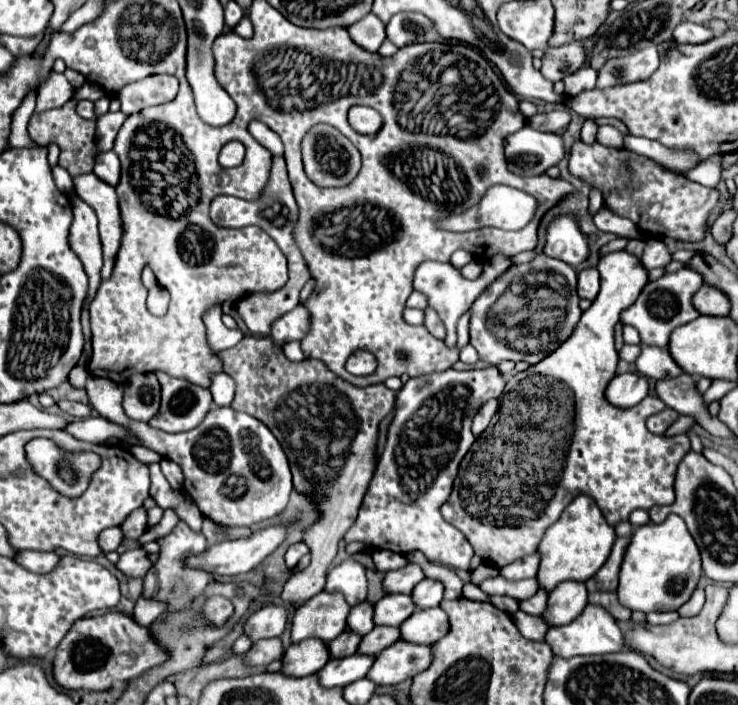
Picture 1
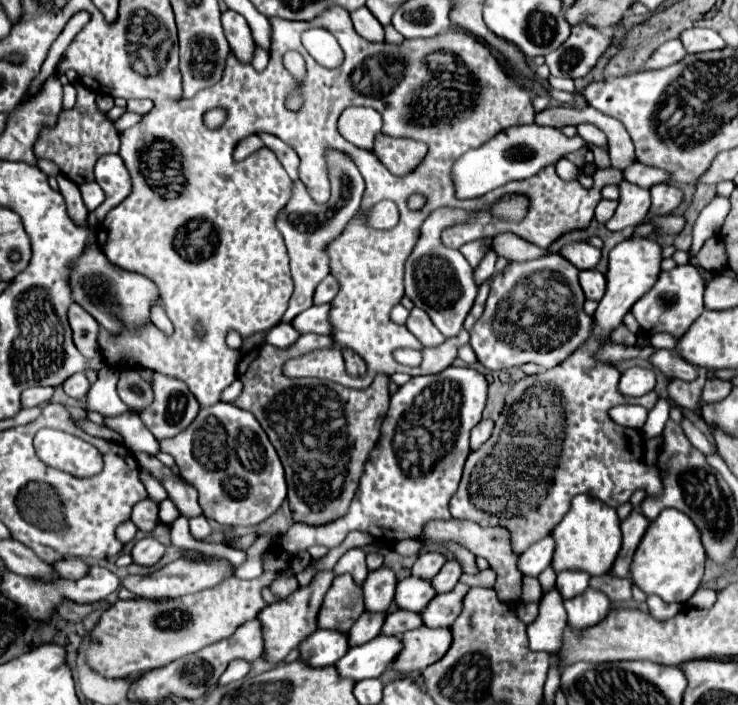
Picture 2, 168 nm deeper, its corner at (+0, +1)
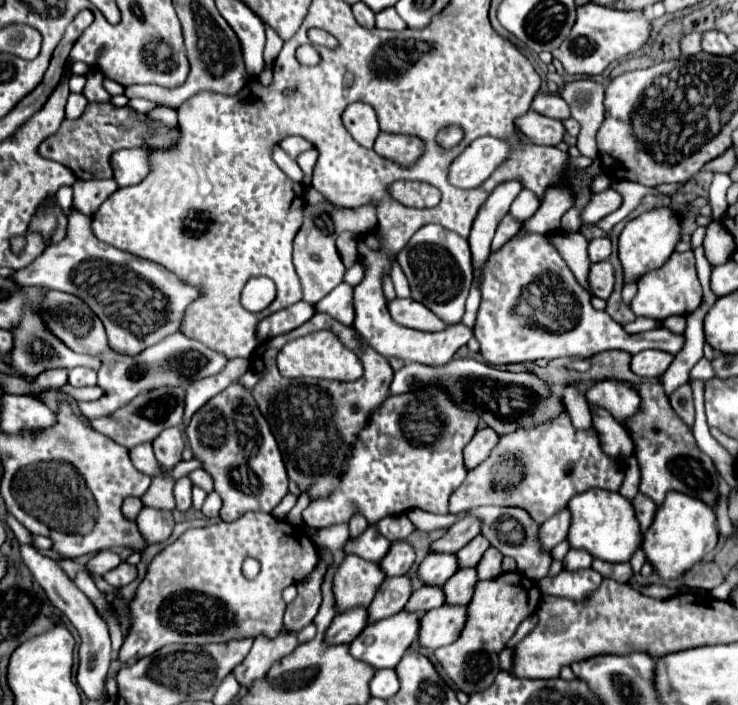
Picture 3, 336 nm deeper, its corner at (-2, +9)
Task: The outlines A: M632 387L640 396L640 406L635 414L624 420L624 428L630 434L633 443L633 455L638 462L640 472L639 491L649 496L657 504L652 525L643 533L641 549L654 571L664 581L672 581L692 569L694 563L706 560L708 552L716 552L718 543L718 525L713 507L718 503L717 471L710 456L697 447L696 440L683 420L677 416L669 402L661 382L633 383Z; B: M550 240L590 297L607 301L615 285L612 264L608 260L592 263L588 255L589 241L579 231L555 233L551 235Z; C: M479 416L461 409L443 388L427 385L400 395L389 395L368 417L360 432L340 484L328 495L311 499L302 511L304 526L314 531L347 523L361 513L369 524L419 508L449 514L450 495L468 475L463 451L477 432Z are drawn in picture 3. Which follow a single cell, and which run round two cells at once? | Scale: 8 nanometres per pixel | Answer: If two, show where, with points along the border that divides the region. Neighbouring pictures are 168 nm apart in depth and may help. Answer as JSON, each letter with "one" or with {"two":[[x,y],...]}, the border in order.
{"A":{"two":[[657,505],[669,491],[675,490],[693,495],[712,507]]},"B":{"two":[[592,263],[587,280],[588,287],[593,296]]},"C":"one"}

